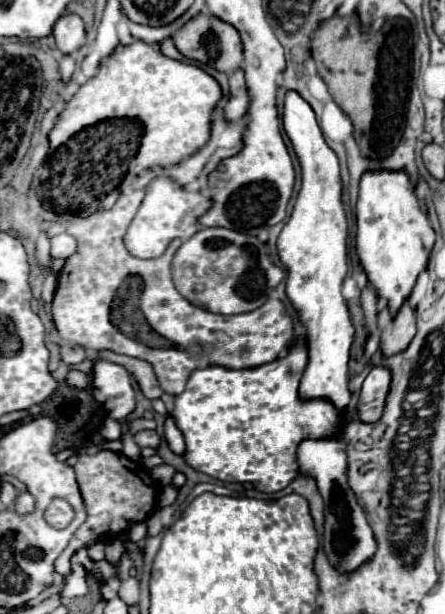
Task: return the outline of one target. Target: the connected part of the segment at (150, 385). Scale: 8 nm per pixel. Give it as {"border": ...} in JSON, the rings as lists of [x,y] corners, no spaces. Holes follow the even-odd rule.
{"border":[[[103,351],[103,355],[99,355],[101,359],[105,361],[113,361],[113,363],[119,363],[123,365],[137,381],[141,393],[147,397],[147,399],[157,399],[161,397],[161,389],[159,389],[159,383],[157,383],[157,377],[153,373],[153,367],[147,363],[147,361],[141,361],[141,359],[135,359],[135,357],[127,357],[127,355],[115,355],[113,351]],[[151,391],[157,391],[155,395],[149,395]]]}

